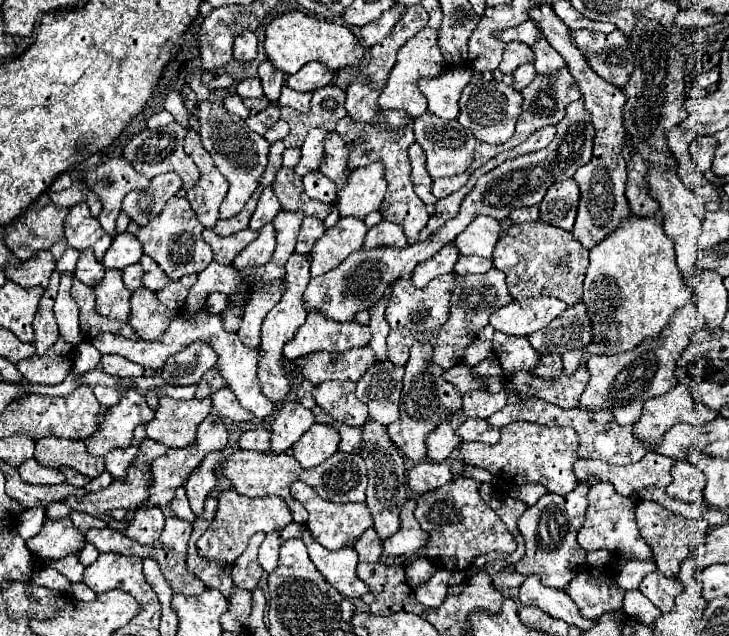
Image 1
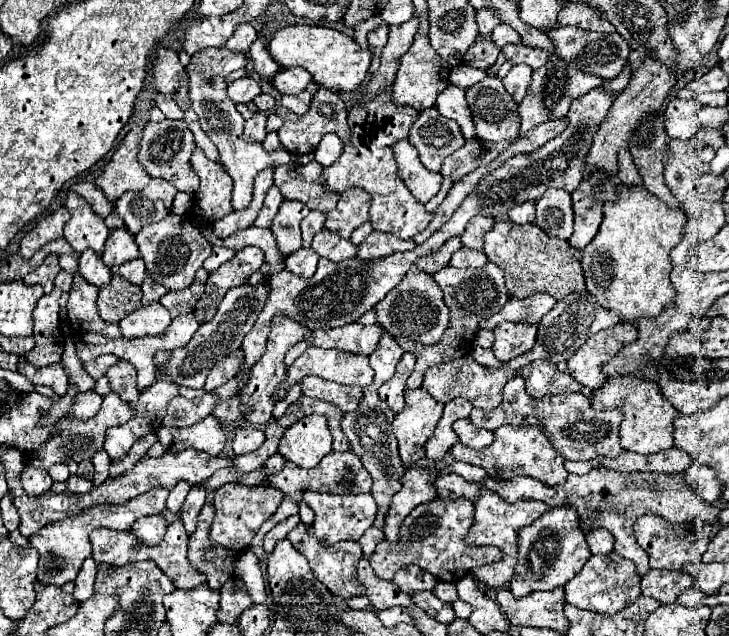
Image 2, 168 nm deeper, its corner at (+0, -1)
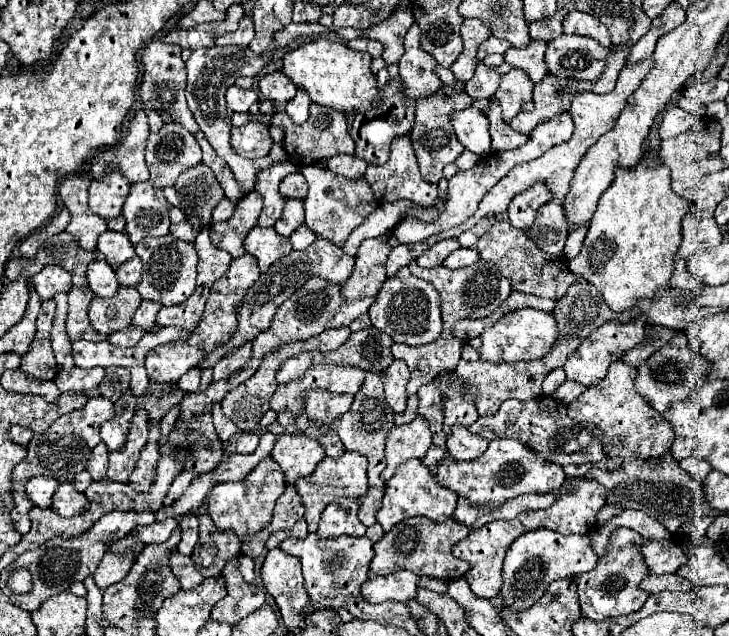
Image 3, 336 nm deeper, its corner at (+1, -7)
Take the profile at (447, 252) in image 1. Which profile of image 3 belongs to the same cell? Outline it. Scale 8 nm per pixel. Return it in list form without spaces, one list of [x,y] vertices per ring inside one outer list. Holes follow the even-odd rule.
[[[457,238],[443,240],[443,242],[435,244],[431,250],[427,250],[425,254],[421,254],[421,256],[417,258],[417,264],[419,264],[421,268],[439,266],[439,264],[443,264],[443,260],[445,260],[453,250],[457,250],[457,248],[459,248],[459,240],[457,240]]]

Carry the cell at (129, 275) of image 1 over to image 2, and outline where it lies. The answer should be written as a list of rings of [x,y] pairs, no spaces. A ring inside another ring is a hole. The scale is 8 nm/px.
[[[134,258],[124,262],[122,266],[116,268],[116,274],[124,276],[128,282],[132,284],[142,284],[142,280],[146,278],[146,268],[144,268],[144,260],[142,258]]]

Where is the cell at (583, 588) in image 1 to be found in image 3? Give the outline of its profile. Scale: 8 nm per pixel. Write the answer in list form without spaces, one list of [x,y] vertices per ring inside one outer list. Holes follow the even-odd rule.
[[[619,528],[611,534],[611,546],[603,558],[599,558],[597,566],[591,572],[585,572],[577,578],[577,596],[581,606],[581,616],[589,620],[605,620],[613,616],[627,616],[637,612],[643,602],[649,598],[647,592],[639,590],[641,580],[649,574],[641,554],[643,538],[631,528]]]

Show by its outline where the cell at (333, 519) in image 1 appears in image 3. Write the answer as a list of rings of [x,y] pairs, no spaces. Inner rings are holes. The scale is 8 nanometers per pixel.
[[[337,498],[325,506],[317,536],[339,538],[339,536],[363,536],[365,526],[359,520],[359,500],[357,498]]]

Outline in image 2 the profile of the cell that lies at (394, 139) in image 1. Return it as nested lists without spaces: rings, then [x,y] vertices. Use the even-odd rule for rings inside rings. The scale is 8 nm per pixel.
[[[392,86],[380,92],[376,100],[362,100],[354,104],[354,108],[348,114],[348,126],[354,138],[350,138],[350,142],[344,144],[342,156],[322,174],[322,184],[328,192],[342,192],[352,186],[362,186],[366,192],[370,192],[372,228],[380,232],[390,232],[406,240],[424,230],[432,220],[432,214],[426,212],[426,208],[408,192],[404,182],[396,176],[396,160],[392,152],[392,144],[398,138],[408,138],[410,126],[416,120],[416,116],[418,112],[414,108],[398,106],[392,102]]]

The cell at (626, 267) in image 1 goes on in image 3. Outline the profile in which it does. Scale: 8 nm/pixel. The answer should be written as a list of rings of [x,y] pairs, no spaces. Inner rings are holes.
[[[655,154],[653,158],[657,162],[653,168],[639,162],[631,170],[617,172],[613,184],[599,198],[581,252],[569,262],[569,270],[573,274],[581,274],[589,284],[593,284],[613,312],[631,310],[641,298],[653,300],[655,296],[663,294],[669,288],[669,278],[673,274],[673,256],[681,244],[681,218],[687,210],[687,202],[673,194],[667,166],[663,166]]]

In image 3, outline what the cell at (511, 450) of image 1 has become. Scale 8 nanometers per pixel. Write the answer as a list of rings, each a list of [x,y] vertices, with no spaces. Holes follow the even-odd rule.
[[[495,438],[489,442],[489,448],[475,460],[471,462],[461,462],[455,458],[443,458],[439,468],[437,468],[437,480],[441,486],[449,486],[449,490],[457,492],[457,494],[467,494],[471,502],[475,502],[475,506],[481,504],[501,504],[501,500],[513,498],[513,496],[521,496],[521,494],[545,494],[551,490],[557,490],[559,486],[563,486],[565,482],[565,472],[559,464],[547,462],[543,458],[539,458],[531,448],[523,446],[519,440],[513,438]]]

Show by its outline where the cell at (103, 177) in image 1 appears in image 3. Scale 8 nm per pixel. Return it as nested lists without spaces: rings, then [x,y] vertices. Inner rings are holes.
[[[139,110],[129,124],[129,132],[123,142],[111,150],[97,154],[91,160],[91,174],[95,180],[103,180],[109,168],[117,168],[131,184],[149,180],[149,170],[145,164],[145,140],[149,136],[147,114]]]

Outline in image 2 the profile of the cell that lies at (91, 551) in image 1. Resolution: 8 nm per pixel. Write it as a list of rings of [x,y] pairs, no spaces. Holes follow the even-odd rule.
[[[92,558],[84,560],[82,570],[78,572],[78,578],[76,578],[76,590],[73,592],[74,597],[80,603],[85,602],[95,593],[96,570],[98,570],[98,564]]]

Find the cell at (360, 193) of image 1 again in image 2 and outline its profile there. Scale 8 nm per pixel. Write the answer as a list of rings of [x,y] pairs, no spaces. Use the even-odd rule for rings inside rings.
[[[348,188],[338,200],[338,206],[332,212],[326,212],[324,226],[344,238],[350,238],[350,234],[360,224],[368,222],[370,202],[372,202],[372,196],[362,188]]]

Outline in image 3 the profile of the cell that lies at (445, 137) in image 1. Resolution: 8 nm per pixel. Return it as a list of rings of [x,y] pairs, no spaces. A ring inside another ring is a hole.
[[[443,86],[443,90],[439,90],[439,94],[435,94],[435,98],[423,98],[423,102],[417,102],[417,112],[415,112],[415,126],[409,134],[417,162],[419,162],[419,170],[423,174],[423,178],[427,182],[439,182],[443,178],[443,168],[449,162],[455,162],[461,152],[465,150],[453,132],[449,114],[455,110],[463,110],[469,108],[473,104],[473,98],[469,98],[463,92],[457,92],[453,86]]]

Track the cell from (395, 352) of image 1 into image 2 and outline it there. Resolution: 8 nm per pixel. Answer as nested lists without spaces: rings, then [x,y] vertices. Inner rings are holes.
[[[488,262],[482,268],[452,268],[452,266],[444,266],[440,268],[440,272],[434,272],[434,280],[438,282],[438,286],[444,292],[444,300],[446,306],[450,308],[450,324],[442,336],[442,340],[438,344],[432,346],[424,346],[417,344],[406,337],[396,337],[395,340],[404,352],[412,352],[416,358],[416,368],[412,372],[412,376],[406,382],[406,388],[418,388],[422,384],[422,376],[424,372],[434,366],[434,364],[442,364],[446,360],[454,360],[460,356],[466,356],[472,348],[474,342],[474,334],[478,332],[478,322],[500,312],[502,304],[508,302],[508,290],[504,286],[504,272]]]

